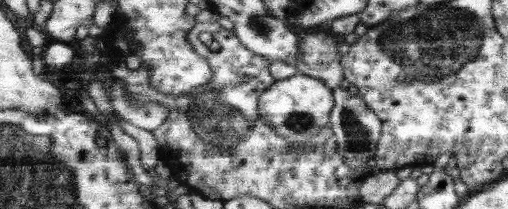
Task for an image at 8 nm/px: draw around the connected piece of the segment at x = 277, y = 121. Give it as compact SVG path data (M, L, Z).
M306 74L276 81L259 98L259 119L276 130L276 134L290 142L306 142L320 129L330 124L331 109L334 107L334 90L325 82Z

